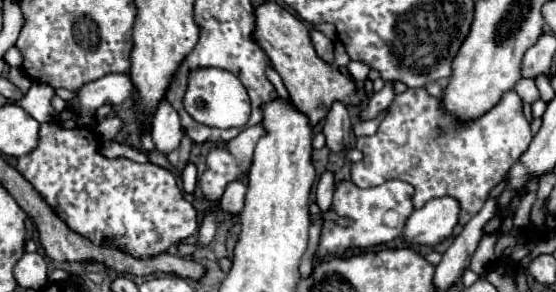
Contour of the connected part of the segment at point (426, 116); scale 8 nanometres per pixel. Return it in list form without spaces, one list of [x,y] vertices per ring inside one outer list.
[[[407,89],[405,93],[397,95],[389,105],[389,115],[381,121],[379,129],[371,137],[359,137],[357,149],[363,153],[363,161],[355,163],[351,169],[351,179],[357,187],[375,187],[389,179],[407,181],[415,187],[413,205],[423,207],[429,199],[451,195],[461,203],[461,217],[459,223],[465,225],[483,205],[489,191],[501,181],[501,177],[509,171],[513,163],[527,151],[533,139],[529,121],[523,115],[523,99],[515,91],[507,91],[503,99],[487,111],[481,119],[459,123],[445,115],[439,107],[439,99],[431,97],[425,89]]]

